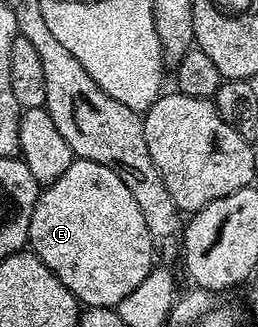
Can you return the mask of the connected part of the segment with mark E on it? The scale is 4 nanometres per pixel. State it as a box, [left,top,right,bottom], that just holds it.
[28,159,154,308]

